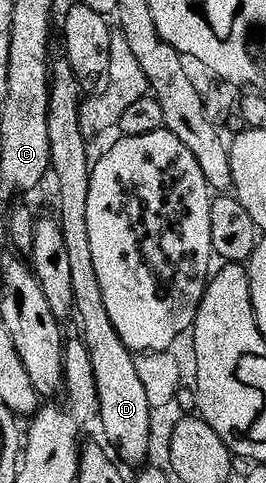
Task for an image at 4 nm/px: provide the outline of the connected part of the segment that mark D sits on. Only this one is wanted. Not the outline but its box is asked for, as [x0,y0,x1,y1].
[49,58,153,466]

